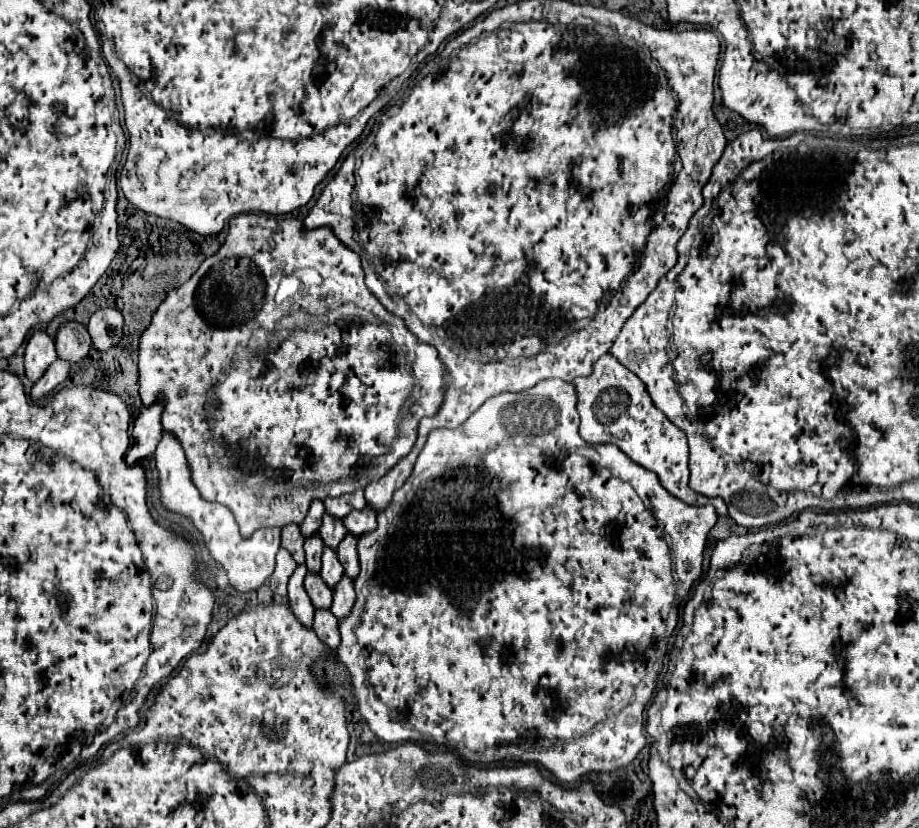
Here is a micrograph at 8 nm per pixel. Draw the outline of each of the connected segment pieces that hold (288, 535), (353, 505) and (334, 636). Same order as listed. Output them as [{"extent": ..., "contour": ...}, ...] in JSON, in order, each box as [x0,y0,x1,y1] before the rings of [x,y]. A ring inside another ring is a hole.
[{"extent":[282,525,304,565],"contour":[[[288,525],[282,529],[282,547],[294,557],[294,561],[300,565],[304,563],[304,549],[302,549],[304,537],[296,525]]]},{"extent":[324,489,366,519],"contour":[[[358,489],[356,493],[352,495],[342,495],[342,497],[336,497],[336,499],[326,499],[324,501],[324,507],[326,507],[326,513],[332,515],[334,519],[344,519],[344,515],[348,515],[350,511],[354,509],[364,509],[366,507],[366,501],[364,501],[364,491]]]},{"extent":[314,611,340,649],"contour":[[[316,611],[314,617],[314,633],[316,637],[326,643],[330,649],[338,649],[340,647],[340,633],[338,633],[338,619],[334,615],[330,615],[330,611]]]}]

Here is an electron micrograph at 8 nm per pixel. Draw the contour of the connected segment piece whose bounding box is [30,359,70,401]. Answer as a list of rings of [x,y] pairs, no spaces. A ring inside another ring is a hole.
[[[62,359],[52,363],[48,367],[48,371],[44,373],[44,377],[32,387],[32,391],[30,391],[32,401],[44,399],[50,391],[54,391],[58,385],[62,385],[68,379],[68,369],[70,369],[70,365],[66,361],[62,361]]]

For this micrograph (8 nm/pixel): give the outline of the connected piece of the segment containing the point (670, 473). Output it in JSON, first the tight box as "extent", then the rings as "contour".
{"extent":[574,353,726,515],"contour":[[[610,353],[600,357],[592,365],[592,375],[574,379],[580,409],[580,437],[590,443],[612,443],[622,453],[626,453],[640,467],[654,471],[660,483],[678,499],[690,505],[714,505],[718,515],[726,515],[726,503],[720,497],[696,495],[688,487],[688,443],[686,435],[676,429],[668,417],[656,409],[644,383],[632,375],[624,365],[620,365]]]}

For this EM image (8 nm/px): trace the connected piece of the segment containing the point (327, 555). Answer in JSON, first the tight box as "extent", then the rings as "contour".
{"extent":[320,547,344,589],"contour":[[[324,547],[320,577],[324,579],[324,583],[326,583],[330,589],[334,589],[336,583],[342,579],[342,575],[344,575],[344,567],[340,565],[336,553],[334,553],[330,547]]]}

